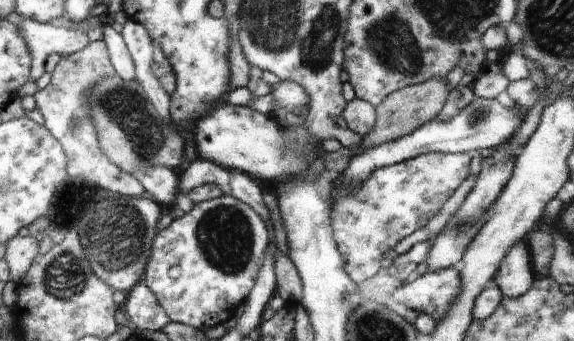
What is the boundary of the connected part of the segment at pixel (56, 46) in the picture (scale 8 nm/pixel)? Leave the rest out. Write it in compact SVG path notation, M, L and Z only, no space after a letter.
M24 19L17 24L21 37L32 58L30 79L36 81L45 72L44 64L50 54L71 55L88 43L87 33L80 26L55 26L51 23L39 23L32 19Z

